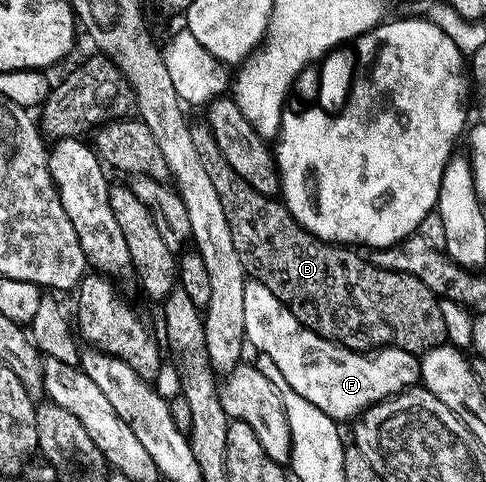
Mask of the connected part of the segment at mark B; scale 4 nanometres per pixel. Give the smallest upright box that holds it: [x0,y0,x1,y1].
[191,123,449,354]

